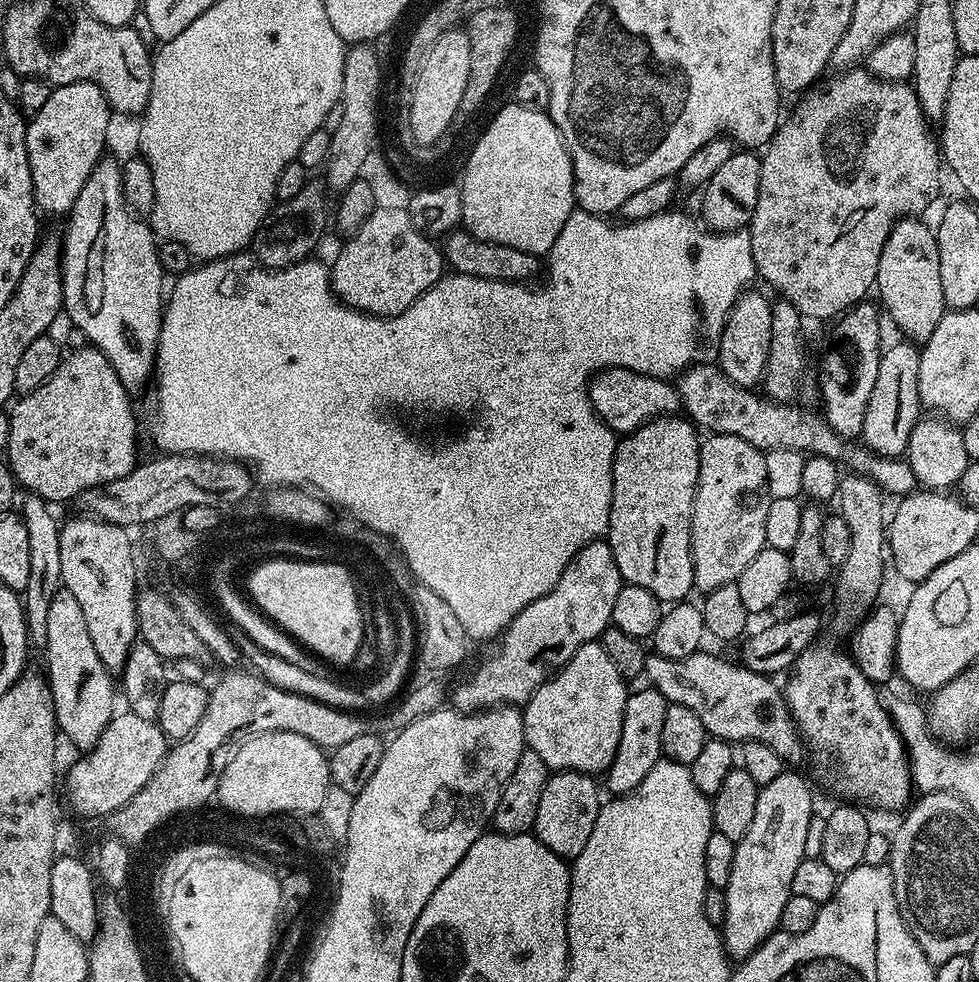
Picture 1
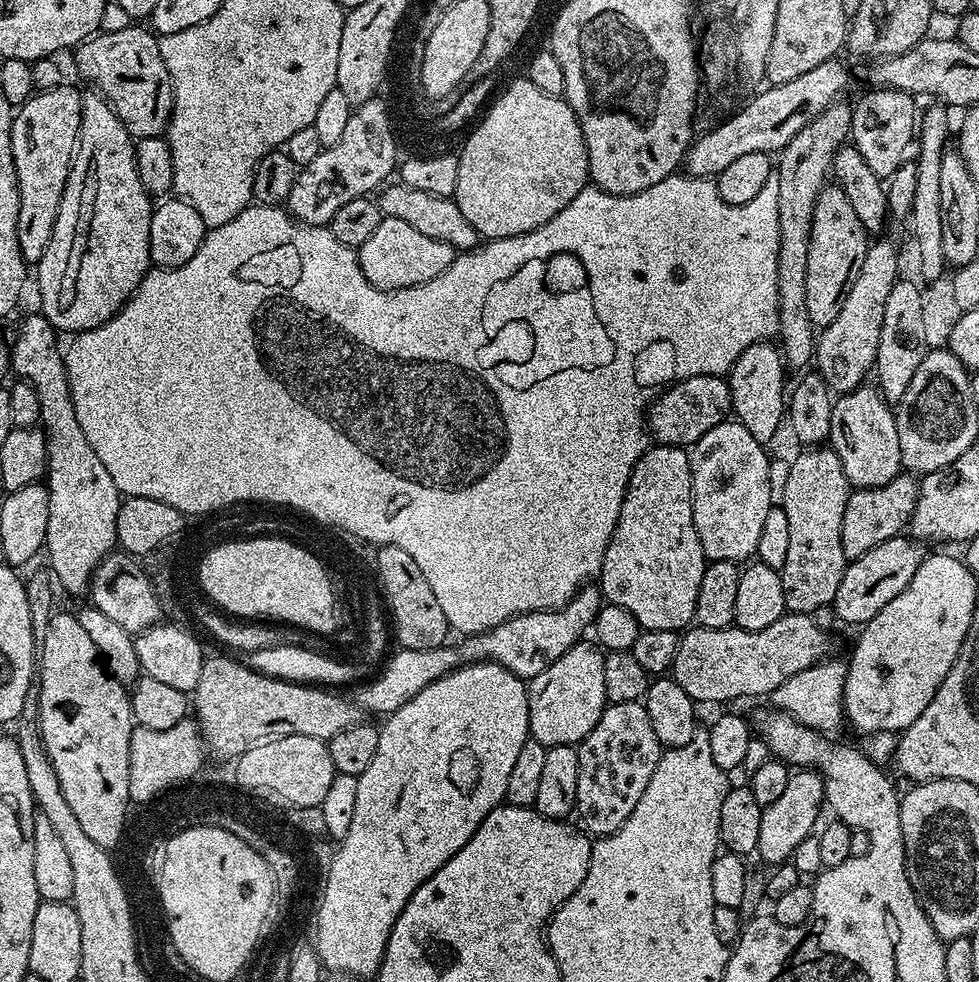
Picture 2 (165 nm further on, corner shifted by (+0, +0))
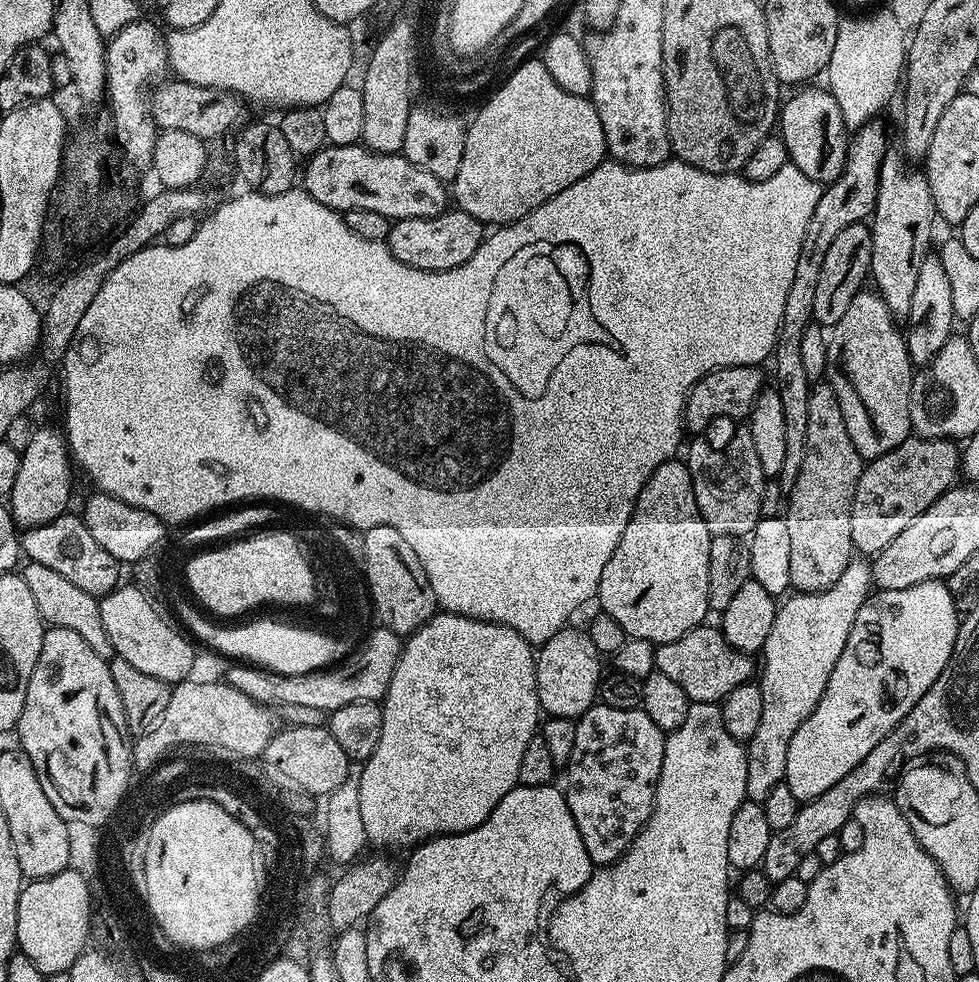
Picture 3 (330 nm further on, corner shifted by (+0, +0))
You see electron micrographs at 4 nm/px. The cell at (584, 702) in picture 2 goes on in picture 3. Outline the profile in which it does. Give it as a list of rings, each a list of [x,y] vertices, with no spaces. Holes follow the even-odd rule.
[[[566,626],[554,638],[539,645],[536,657],[536,689],[541,709],[548,716],[578,718],[598,700],[598,689],[602,679],[601,657],[594,642],[590,642],[583,627]]]

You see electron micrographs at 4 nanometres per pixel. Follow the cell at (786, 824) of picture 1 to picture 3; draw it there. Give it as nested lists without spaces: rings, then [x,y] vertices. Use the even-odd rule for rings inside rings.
[[[927,580],[906,586],[906,590],[876,590],[869,595],[854,618],[842,658],[838,658],[838,666],[834,666],[818,706],[814,706],[798,730],[794,730],[794,738],[790,738],[790,746],[784,755],[783,783],[790,786],[794,798],[803,802],[826,794],[826,790],[842,782],[842,778],[846,778],[846,774],[850,774],[850,770],[854,770],[882,738],[895,732],[948,665],[959,628],[954,598],[944,580]]]

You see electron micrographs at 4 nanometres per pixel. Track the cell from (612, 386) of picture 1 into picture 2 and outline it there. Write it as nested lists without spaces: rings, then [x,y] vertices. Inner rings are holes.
[[[695,376],[679,380],[660,393],[648,406],[646,427],[656,444],[673,444],[676,448],[695,446],[714,426],[723,424],[732,412],[732,395],[724,376]]]

